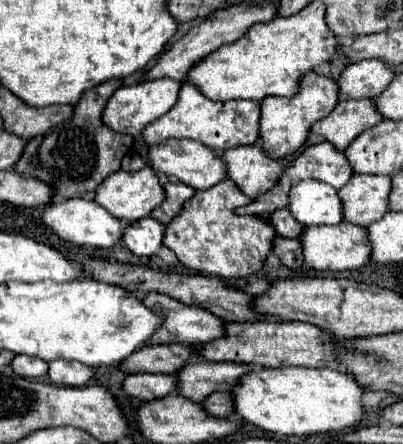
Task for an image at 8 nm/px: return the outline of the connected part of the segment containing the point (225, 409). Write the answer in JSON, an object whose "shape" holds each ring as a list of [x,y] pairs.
{"shape":[[[212,393],[204,403],[204,409],[208,409],[210,415],[214,417],[228,417],[234,413],[232,409],[232,393]]]}

